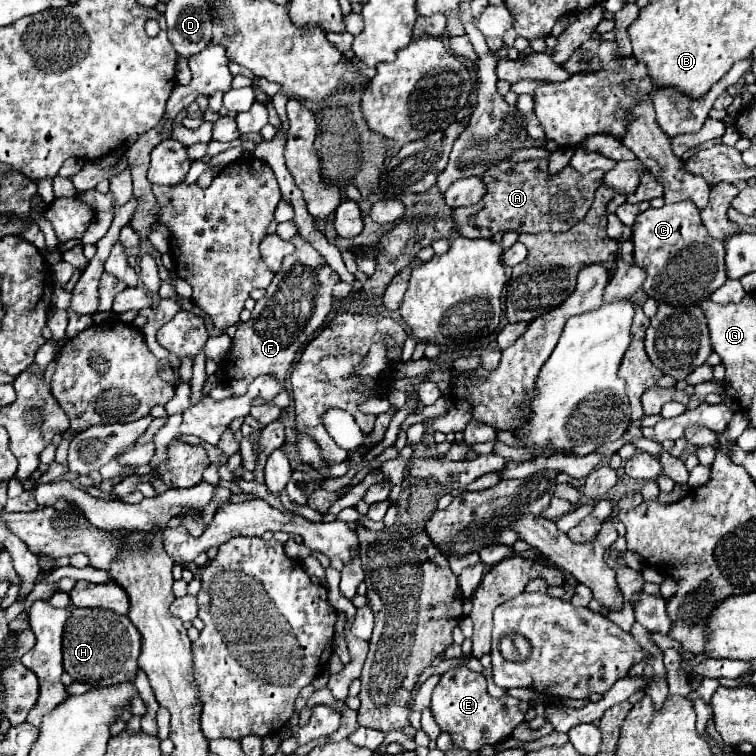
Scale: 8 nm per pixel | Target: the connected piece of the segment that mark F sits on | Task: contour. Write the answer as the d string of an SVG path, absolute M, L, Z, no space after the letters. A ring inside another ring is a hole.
M295 235L291 243L295 245L295 251L283 261L283 269L275 273L271 285L267 287L267 295L259 299L251 311L251 317L259 319L241 323L233 337L227 385L235 391L235 395L243 395L247 385L259 375L273 375L283 381L297 353L301 353L309 339L319 333L325 317L331 311L331 291L339 281L339 275L303 237Z

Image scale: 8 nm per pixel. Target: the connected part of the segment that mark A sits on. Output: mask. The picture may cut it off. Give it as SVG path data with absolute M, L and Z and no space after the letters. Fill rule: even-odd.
M545 159L533 161L501 161L485 171L483 181L487 183L487 195L469 207L459 207L453 211L455 223L463 237L493 237L497 231L517 231L517 233L543 233L543 231L569 231L579 223L591 203L593 193L603 183L603 171L591 171L587 175L575 173L567 165L559 175L551 175ZM491 231L491 235L489 235Z

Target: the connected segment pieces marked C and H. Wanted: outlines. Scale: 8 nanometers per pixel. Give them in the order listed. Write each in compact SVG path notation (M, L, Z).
M691 201L663 205L661 209L649 207L639 213L633 225L633 243L635 263L647 271L643 291L659 303L671 307L701 305L727 281L725 245L707 233Z
M75 609L63 631L63 667L75 679L91 687L109 687L133 681L137 675L137 657L141 637L127 615L107 609Z

